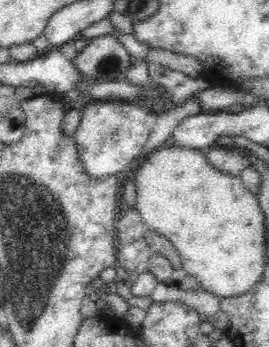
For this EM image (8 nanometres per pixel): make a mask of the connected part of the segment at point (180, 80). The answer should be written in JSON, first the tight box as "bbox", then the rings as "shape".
{"bbox":[148,62,212,104],"shape":[[[152,62],[148,63],[148,67],[149,79],[155,84],[162,85],[175,104],[182,104],[190,99],[192,93],[204,91],[212,86],[210,79],[205,76],[191,79],[180,71],[174,71]]]}

